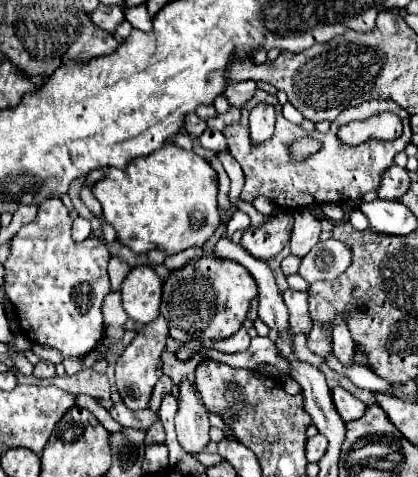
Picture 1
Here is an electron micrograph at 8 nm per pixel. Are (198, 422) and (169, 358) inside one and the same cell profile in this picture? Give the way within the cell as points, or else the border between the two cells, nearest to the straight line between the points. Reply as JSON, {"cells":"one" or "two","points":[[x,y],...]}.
{"cells":"two","points":[[178,401],[180,396],[181,382],[185,378],[189,379]]}

